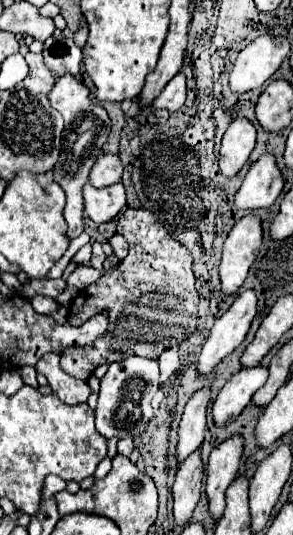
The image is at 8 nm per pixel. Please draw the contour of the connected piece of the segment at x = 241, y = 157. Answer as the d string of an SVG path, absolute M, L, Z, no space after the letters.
M233 120L223 134L219 148L219 172L233 178L247 162L251 150L255 148L257 130L249 120Z

